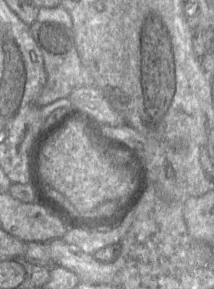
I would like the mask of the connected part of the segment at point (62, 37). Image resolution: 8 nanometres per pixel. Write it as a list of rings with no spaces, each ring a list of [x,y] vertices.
[[[35,21],[29,25],[30,33],[40,49],[44,62],[47,80],[37,97],[39,107],[46,106],[58,99],[68,98],[73,89],[83,86],[94,86],[94,80],[82,64],[77,52],[72,29],[57,22]]]

